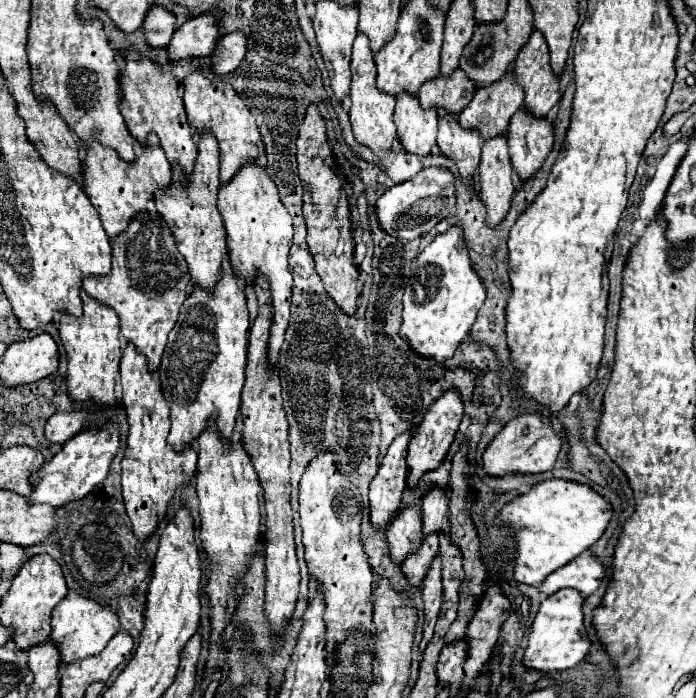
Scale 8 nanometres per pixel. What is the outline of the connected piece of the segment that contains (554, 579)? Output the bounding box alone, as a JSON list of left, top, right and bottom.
[540,552,606,596]

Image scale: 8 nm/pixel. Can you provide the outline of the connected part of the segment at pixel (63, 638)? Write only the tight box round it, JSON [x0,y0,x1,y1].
[50,590,120,662]

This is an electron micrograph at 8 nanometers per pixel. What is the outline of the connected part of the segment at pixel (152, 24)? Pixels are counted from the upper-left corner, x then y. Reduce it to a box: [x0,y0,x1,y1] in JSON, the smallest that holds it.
[142,6,176,46]

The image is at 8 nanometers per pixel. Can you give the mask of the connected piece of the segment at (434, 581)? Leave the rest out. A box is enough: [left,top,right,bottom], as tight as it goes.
[420,554,442,650]

